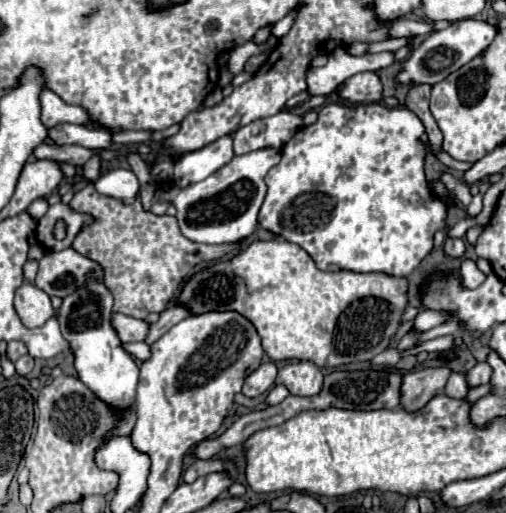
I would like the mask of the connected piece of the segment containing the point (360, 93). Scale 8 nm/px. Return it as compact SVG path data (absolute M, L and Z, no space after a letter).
M373 71L357 73L345 81L339 95L347 103L375 103L381 99L381 81Z

